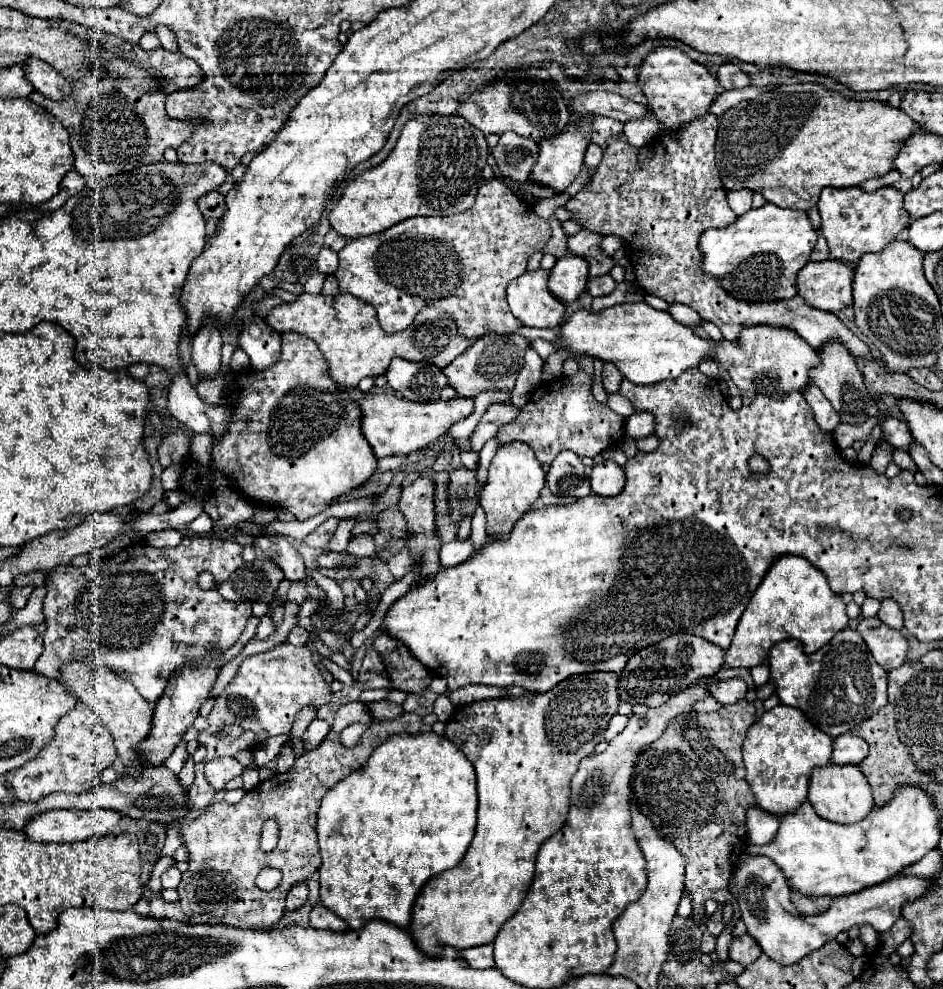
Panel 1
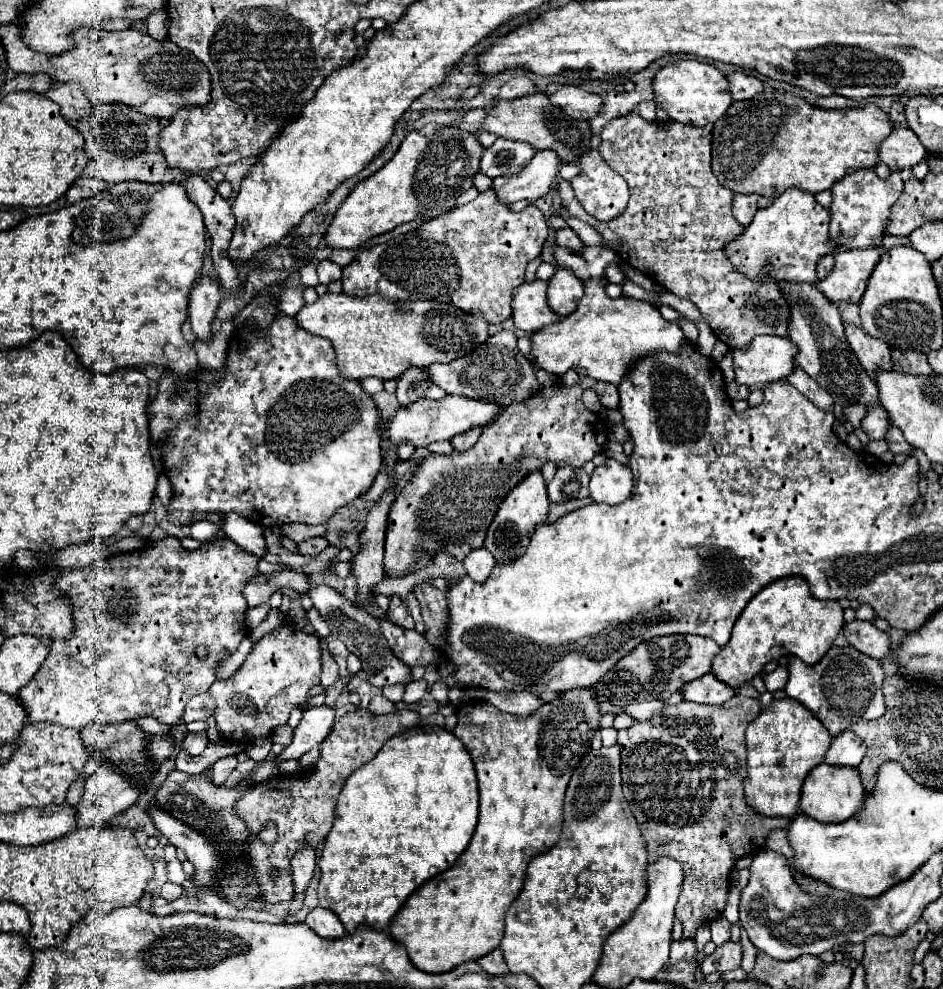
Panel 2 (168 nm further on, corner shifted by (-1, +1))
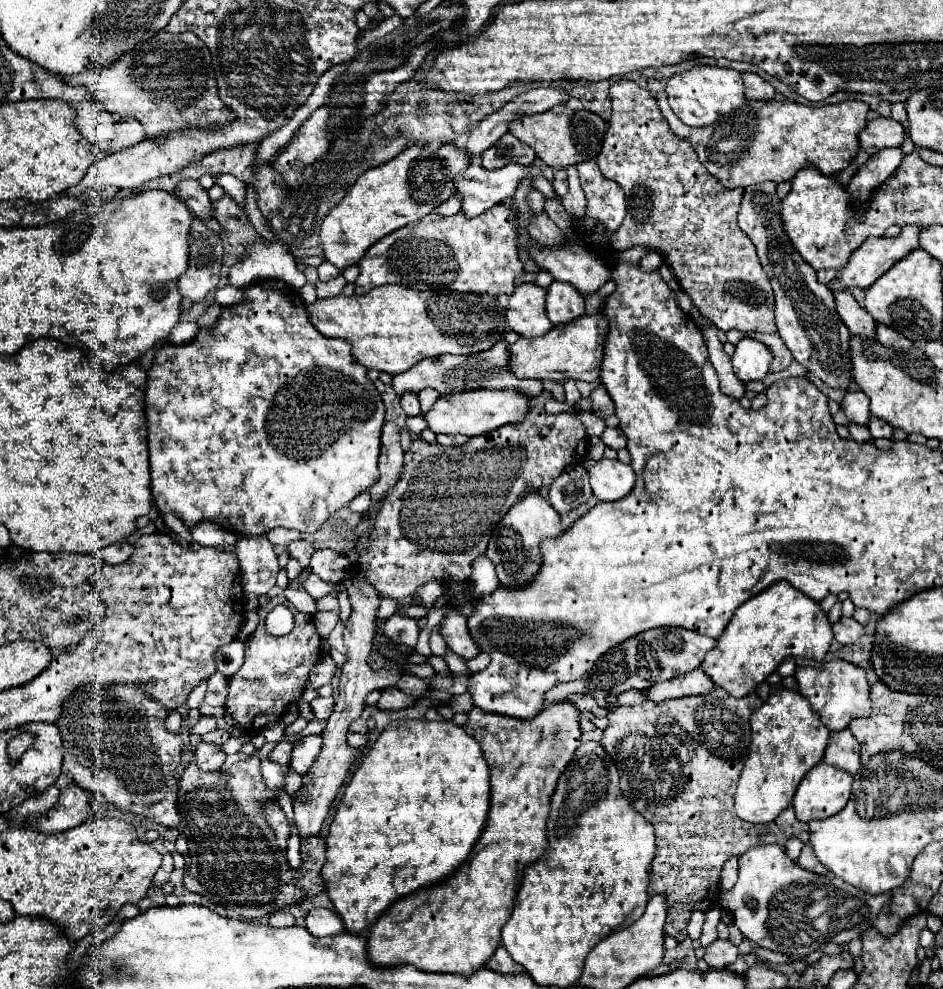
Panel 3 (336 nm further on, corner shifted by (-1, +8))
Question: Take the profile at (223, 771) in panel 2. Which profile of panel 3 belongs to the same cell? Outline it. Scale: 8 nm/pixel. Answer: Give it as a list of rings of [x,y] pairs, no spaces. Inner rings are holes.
[[[204,742],[198,744],[196,754],[194,754],[196,766],[200,770],[220,770],[224,764],[224,758],[226,758],[226,754],[220,750],[220,746],[204,744]]]

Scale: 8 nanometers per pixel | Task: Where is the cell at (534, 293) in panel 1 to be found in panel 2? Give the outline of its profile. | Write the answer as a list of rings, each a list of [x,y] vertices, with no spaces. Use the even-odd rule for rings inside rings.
[[[534,279],[516,287],[512,297],[512,319],[518,329],[534,333],[560,319],[560,315],[556,315],[548,305],[546,287],[548,283],[542,279]]]

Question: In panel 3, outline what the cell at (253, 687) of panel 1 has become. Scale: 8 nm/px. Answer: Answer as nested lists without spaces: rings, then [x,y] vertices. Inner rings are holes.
[[[284,596],[270,598],[266,606],[258,608],[258,616],[260,616],[258,628],[244,642],[244,664],[230,678],[230,684],[228,684],[230,694],[226,700],[226,710],[234,718],[234,722],[248,728],[248,732],[252,734],[262,730],[266,724],[278,720],[286,712],[288,704],[298,696],[302,696],[308,674],[320,658],[320,636],[316,632],[314,618],[310,614],[298,612]],[[278,604],[284,604],[294,614],[294,622],[296,622],[294,630],[286,636],[272,636],[264,628],[268,612]]]

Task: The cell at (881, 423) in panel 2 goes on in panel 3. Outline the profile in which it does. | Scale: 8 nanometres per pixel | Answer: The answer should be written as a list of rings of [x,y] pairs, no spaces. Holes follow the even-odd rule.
[[[846,392],[840,406],[846,412],[846,418],[850,422],[856,422],[856,424],[862,424],[862,426],[868,424],[868,420],[870,420],[870,408],[868,408],[870,400],[864,392]]]

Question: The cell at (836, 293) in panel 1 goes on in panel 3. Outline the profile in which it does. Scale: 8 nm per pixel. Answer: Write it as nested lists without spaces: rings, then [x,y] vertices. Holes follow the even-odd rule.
[[[904,226],[894,238],[868,238],[842,268],[838,280],[844,286],[868,288],[880,274],[888,272],[906,254],[920,248],[918,234],[922,228]]]

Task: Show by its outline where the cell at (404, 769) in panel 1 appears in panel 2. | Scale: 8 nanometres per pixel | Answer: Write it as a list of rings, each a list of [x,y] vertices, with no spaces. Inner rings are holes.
[[[420,725],[392,737],[378,755],[352,773],[338,797],[334,825],[320,859],[320,907],[334,911],[348,933],[358,925],[386,931],[406,899],[430,877],[450,869],[468,847],[478,823],[478,783],[462,741],[438,726]]]

